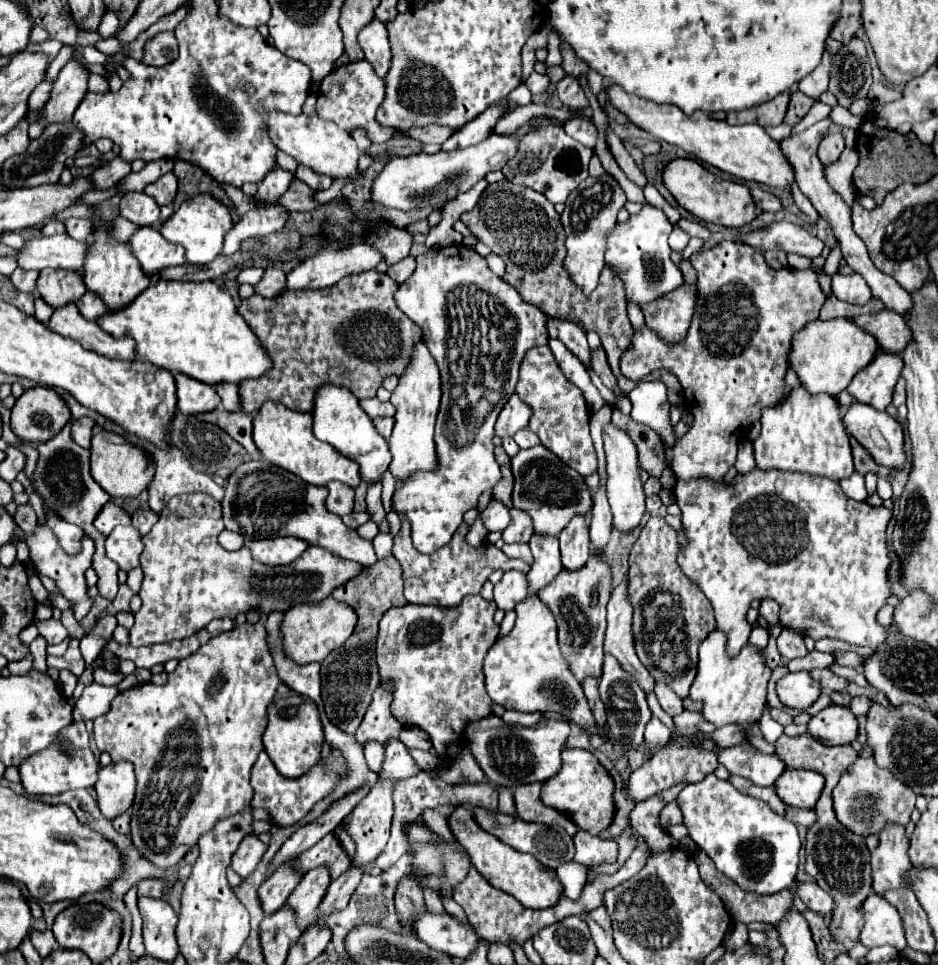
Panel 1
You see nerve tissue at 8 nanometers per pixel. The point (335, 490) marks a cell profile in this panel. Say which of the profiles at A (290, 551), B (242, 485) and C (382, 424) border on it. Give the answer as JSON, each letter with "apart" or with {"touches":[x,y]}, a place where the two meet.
{"A":"apart","B":{"touches":[327,508]},"C":"apart"}

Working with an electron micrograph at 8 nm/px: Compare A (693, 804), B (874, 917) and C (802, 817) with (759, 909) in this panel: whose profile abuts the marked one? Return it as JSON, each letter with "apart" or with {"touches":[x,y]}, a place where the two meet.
{"A":{"touches":[733,881]},"B":"apart","C":"apart"}

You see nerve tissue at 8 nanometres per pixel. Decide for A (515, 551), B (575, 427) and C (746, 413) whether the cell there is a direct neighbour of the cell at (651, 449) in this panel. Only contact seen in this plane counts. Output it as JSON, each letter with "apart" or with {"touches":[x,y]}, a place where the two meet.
{"A":"apart","B":"apart","C":{"touches":[664,457]}}

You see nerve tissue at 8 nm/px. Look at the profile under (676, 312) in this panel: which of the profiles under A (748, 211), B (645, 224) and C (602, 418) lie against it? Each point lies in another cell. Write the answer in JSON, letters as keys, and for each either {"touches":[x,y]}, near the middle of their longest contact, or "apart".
{"A":"apart","B":{"touches":[663,296]},"C":"apart"}

